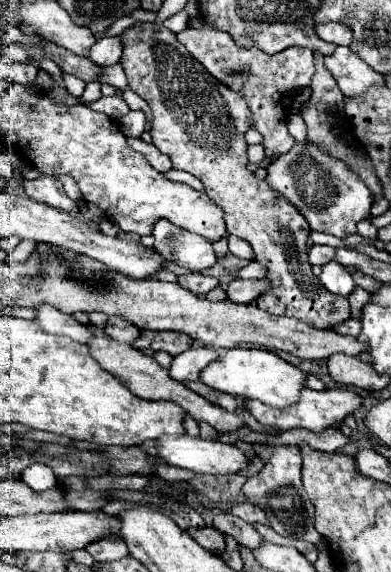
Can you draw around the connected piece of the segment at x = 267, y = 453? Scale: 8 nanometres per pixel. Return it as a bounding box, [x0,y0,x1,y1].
[242,443,322,545]

